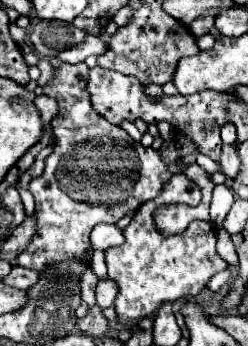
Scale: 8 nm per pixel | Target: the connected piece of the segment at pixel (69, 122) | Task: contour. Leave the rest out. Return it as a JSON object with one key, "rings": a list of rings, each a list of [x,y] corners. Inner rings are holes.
{"rings":[[[84,62],[58,66],[52,80],[44,86],[44,94],[58,100],[60,106],[60,114],[52,122],[54,138],[58,140],[52,154],[46,158],[44,174],[30,182],[30,192],[36,200],[38,226],[30,246],[18,256],[20,266],[40,270],[48,262],[84,258],[90,250],[88,236],[96,224],[114,224],[130,210],[140,208],[148,200],[154,200],[162,192],[164,184],[168,184],[168,176],[176,173],[196,180],[202,193],[201,203],[194,208],[184,204],[158,208],[154,212],[156,226],[162,230],[162,234],[179,234],[192,220],[204,220],[212,224],[209,208],[215,185],[210,182],[212,178],[204,168],[198,164],[182,166],[180,160],[166,164],[160,150],[154,150],[152,146],[144,148],[140,142],[122,146],[116,140],[110,140],[108,144],[108,130],[122,128],[110,124],[92,108],[92,102],[88,100],[88,66]]]}

